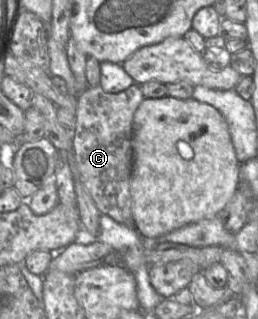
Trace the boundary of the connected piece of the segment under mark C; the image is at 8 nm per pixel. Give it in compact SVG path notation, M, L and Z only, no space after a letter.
M134 83L118 93L107 93L100 85L87 87L77 97L73 153L81 181L100 214L129 228L134 227L130 177L132 173L132 135L134 114L144 99L141 84Z

